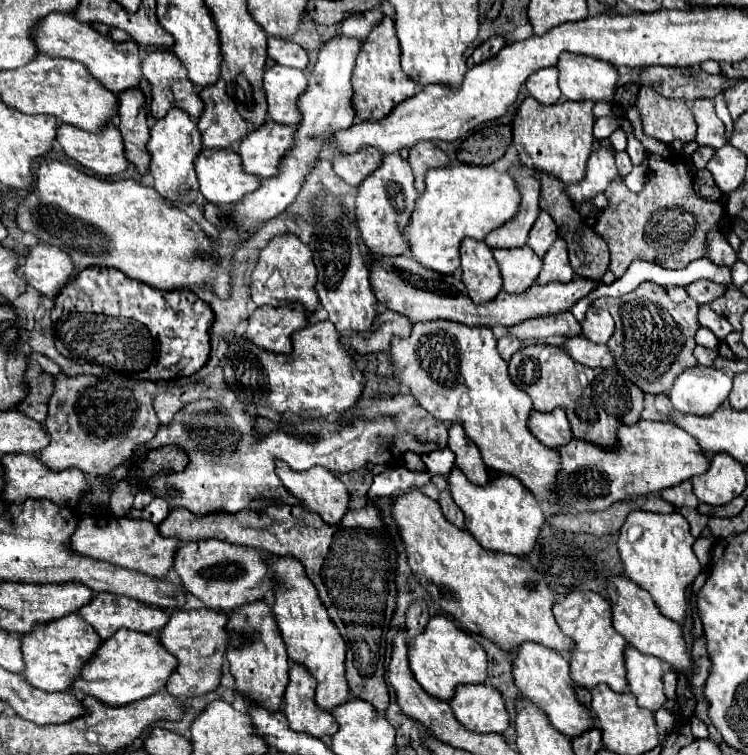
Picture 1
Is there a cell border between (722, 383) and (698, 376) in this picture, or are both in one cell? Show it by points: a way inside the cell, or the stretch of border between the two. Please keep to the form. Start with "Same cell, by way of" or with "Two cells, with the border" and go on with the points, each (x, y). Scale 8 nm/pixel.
Same cell, by way of (721, 384)

